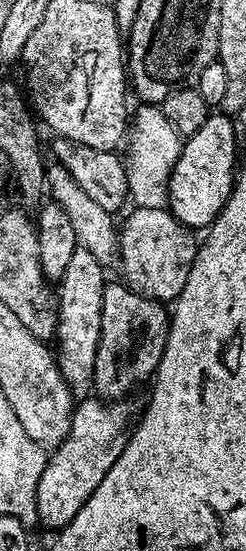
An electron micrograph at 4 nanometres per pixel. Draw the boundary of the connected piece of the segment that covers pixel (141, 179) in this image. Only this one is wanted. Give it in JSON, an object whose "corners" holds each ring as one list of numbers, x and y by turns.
{"corners":[[141,102,136,106,138,108,132,113,127,128,127,147,123,152,129,200,136,207,147,210,168,209,171,170,175,170,175,162,179,162,183,137,171,122,167,122,167,118,163,118,158,105]]}

